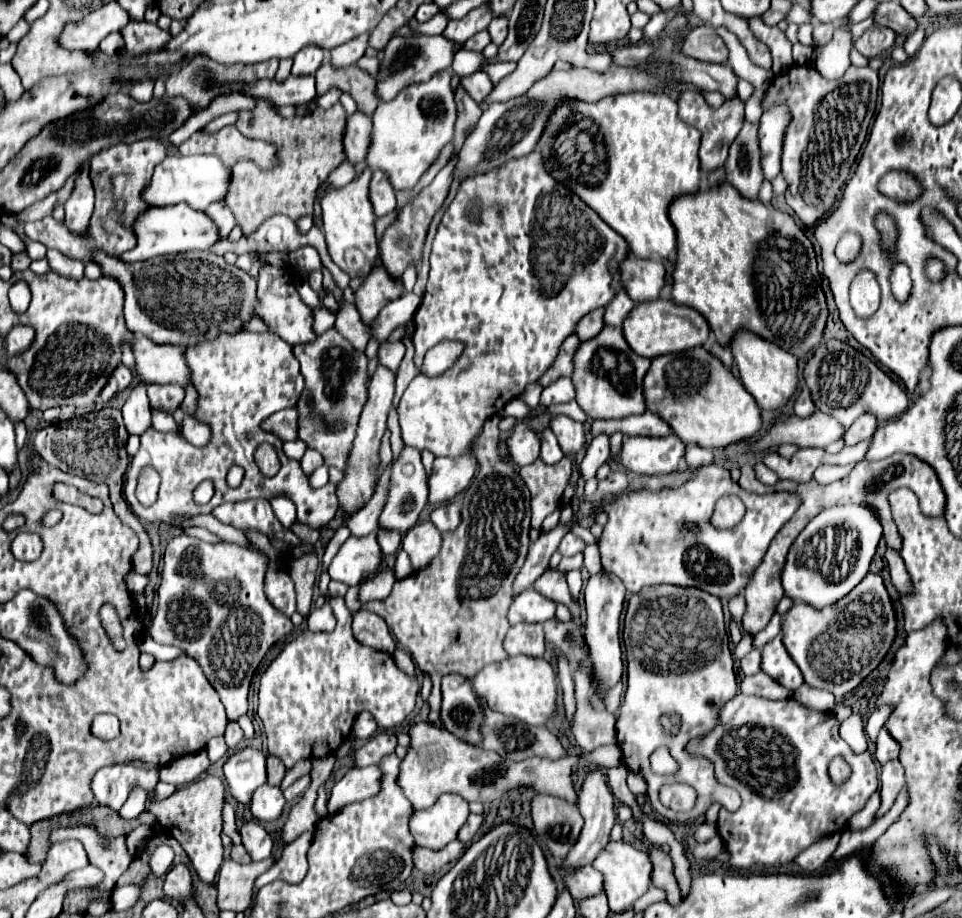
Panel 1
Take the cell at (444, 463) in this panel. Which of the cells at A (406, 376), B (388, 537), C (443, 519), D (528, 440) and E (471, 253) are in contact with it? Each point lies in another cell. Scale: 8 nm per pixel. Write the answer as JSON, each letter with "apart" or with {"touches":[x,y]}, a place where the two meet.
{"A":"apart","B":"apart","C":{"touches":[445,502]},"D":"apart","E":{"touches":[453,456]}}

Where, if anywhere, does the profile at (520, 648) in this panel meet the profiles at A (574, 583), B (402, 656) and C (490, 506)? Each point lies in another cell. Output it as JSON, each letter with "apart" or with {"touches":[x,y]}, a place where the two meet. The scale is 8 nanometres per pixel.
{"A":"apart","B":"apart","C":{"touches":[503,642]}}

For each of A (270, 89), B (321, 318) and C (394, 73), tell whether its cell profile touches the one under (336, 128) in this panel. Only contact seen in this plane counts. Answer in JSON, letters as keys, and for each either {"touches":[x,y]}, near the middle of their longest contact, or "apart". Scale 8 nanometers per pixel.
{"A":{"touches":[266,98]},"B":"apart","C":"apart"}

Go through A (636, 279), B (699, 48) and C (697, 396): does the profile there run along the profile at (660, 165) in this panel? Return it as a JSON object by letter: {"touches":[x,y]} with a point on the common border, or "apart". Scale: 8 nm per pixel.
{"A":{"touches":[645,258]},"B":"apart","C":"apart"}

